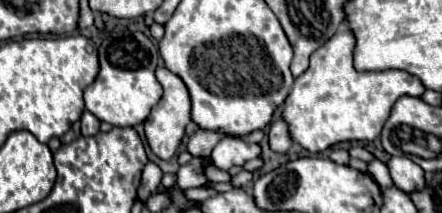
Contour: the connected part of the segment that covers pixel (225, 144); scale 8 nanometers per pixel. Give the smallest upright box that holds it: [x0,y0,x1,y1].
[211,137,261,171]

